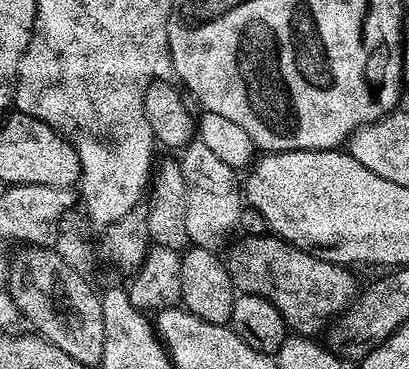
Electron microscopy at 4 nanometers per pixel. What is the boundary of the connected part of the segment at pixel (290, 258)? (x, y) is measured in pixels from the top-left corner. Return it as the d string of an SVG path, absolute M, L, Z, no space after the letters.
M271 233L248 234L242 238L230 246L229 257L225 259L234 290L266 298L283 315L292 332L318 336L325 323L340 316L356 300L359 286L350 268L321 260Z

